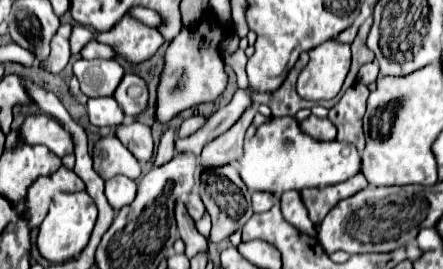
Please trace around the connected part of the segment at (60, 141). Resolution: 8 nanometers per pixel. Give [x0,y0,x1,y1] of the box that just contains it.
[20,112,74,158]

